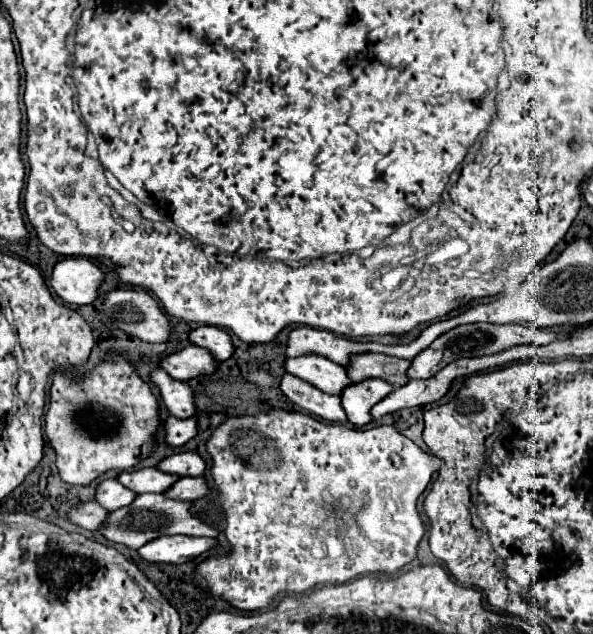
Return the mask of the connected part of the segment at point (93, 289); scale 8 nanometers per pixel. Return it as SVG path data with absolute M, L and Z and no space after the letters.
M67 257L57 261L51 275L53 291L73 305L87 305L97 299L97 289L103 281L99 265L87 257Z

